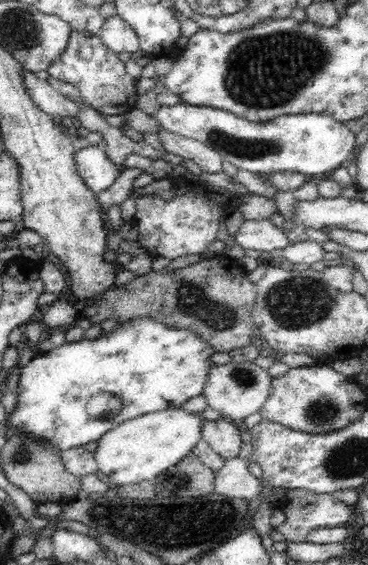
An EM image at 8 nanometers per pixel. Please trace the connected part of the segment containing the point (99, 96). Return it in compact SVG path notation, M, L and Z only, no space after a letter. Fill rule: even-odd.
M72 30L65 52L51 64L48 68L48 73L57 80L77 87L81 91L81 96L84 98L84 101L88 105L91 105L93 109L106 116L111 116L111 114L123 115L136 108L135 105L139 95L136 89L136 81L125 71L125 63L119 59L118 54L103 44L99 35L93 34L93 36L88 36L86 32Z

